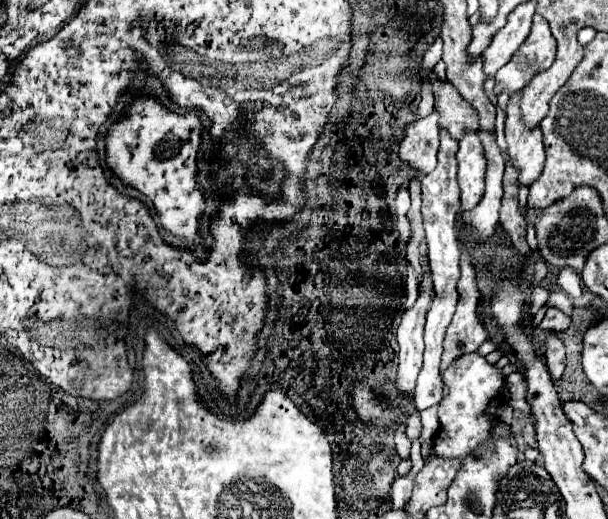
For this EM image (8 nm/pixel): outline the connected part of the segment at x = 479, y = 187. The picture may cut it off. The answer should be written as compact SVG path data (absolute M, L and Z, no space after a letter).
M467 133L459 141L459 173L457 181L461 187L461 209L471 211L483 197L485 191L485 155L477 135Z

